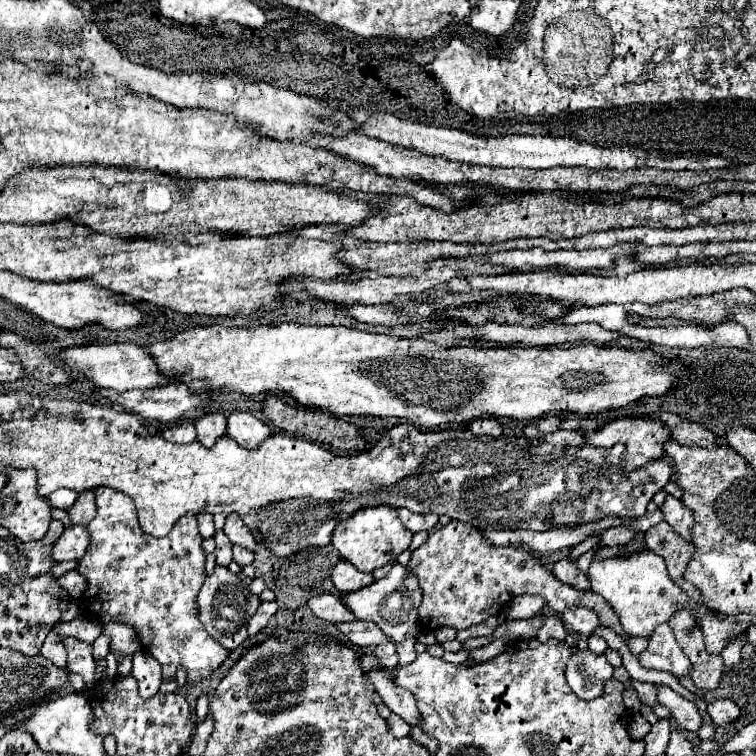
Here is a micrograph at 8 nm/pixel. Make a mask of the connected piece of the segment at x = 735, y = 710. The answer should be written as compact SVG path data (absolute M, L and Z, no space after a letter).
M716 700L716 702L708 704L708 714L710 714L714 726L726 726L740 716L740 708L732 700Z

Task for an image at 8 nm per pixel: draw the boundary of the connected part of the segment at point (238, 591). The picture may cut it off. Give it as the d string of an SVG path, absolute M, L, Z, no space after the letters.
M216 566L214 572L204 580L204 586L200 588L198 594L200 620L204 628L210 634L214 634L224 648L238 648L248 638L246 624L250 616L254 616L258 606L260 606L260 596L252 594L248 586L244 586L242 580L236 574L232 574L226 566Z

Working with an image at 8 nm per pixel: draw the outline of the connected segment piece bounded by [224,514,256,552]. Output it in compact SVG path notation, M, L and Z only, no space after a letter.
M230 514L230 516L226 518L224 534L230 538L230 542L232 542L232 544L244 546L244 548L248 548L250 552L254 552L254 550L256 550L256 540L254 540L252 532L248 530L248 526L240 520L240 516Z

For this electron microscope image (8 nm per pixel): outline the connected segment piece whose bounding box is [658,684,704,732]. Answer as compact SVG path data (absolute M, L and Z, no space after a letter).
M664 684L658 686L658 702L670 710L670 714L674 716L680 728L690 730L690 732L698 732L702 728L704 720L696 704L678 696L670 686L664 686Z

